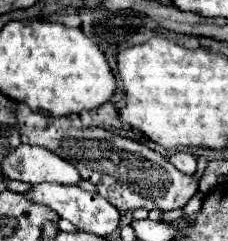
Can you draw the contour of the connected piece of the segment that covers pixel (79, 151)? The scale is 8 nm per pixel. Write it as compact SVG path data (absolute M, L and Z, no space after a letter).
M26 104L16 108L20 138L24 144L42 146L66 162L70 162L82 176L96 186L98 194L104 196L120 212L146 208L150 210L178 210L198 192L198 182L194 176L176 170L168 158L150 150L148 146L116 136L112 132L84 128L78 116L46 116L32 112Z

